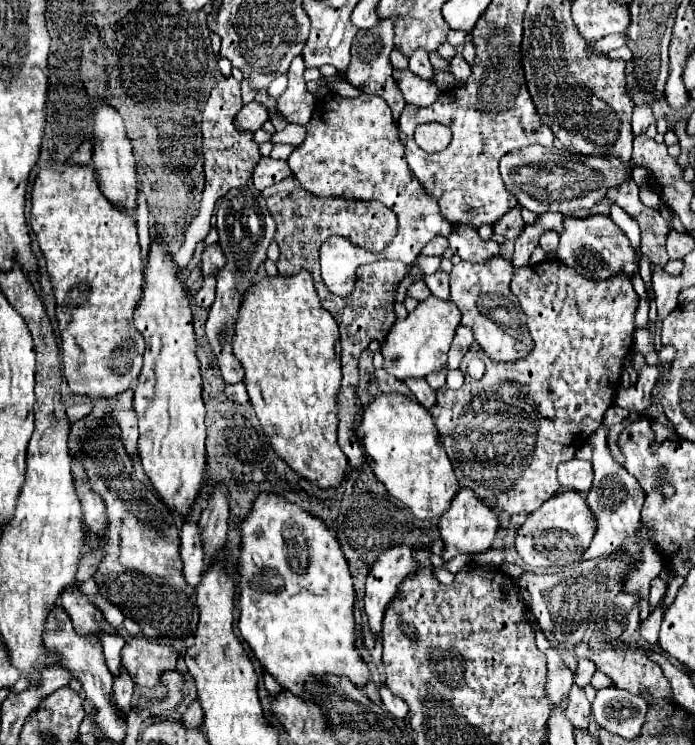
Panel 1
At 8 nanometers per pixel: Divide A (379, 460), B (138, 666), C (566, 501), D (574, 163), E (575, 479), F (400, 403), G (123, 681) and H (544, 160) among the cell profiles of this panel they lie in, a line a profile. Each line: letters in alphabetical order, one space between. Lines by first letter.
A F
B
C
D H
E
G

